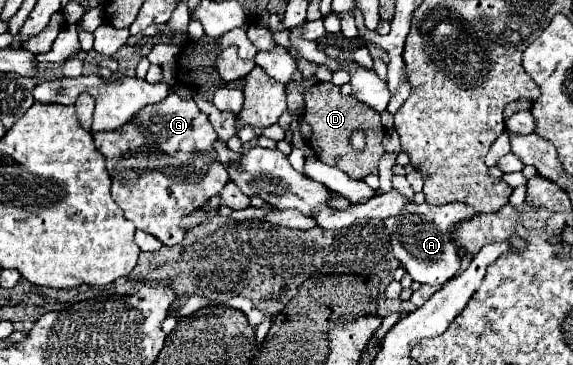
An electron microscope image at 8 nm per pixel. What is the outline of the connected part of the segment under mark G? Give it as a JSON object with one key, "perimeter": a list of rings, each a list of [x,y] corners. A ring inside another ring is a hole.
{"perimeter":[[[176,93],[166,97],[162,105],[152,105],[150,109],[142,109],[130,125],[124,125],[118,131],[102,131],[94,133],[94,143],[98,151],[106,159],[106,169],[112,179],[112,197],[122,207],[126,219],[130,219],[136,229],[148,231],[158,237],[164,245],[172,247],[184,239],[184,231],[180,227],[180,219],[202,207],[212,195],[220,193],[224,185],[230,181],[226,167],[218,159],[218,151],[214,147],[218,135],[208,121],[208,117],[198,109],[194,99],[184,99]]]}

